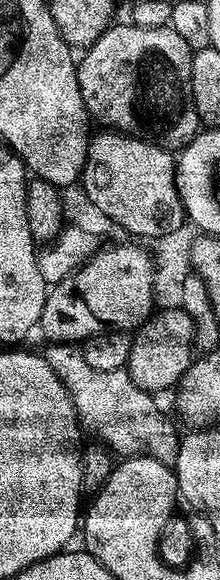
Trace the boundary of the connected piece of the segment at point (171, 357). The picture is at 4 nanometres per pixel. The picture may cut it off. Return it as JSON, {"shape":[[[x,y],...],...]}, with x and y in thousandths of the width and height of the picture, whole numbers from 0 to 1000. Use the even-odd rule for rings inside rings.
{"shape":[[[809,528],[723,538],[605,578],[573,636],[618,666],[695,679],[727,679],[773,667],[786,671],[882,619],[877,550]]]}

